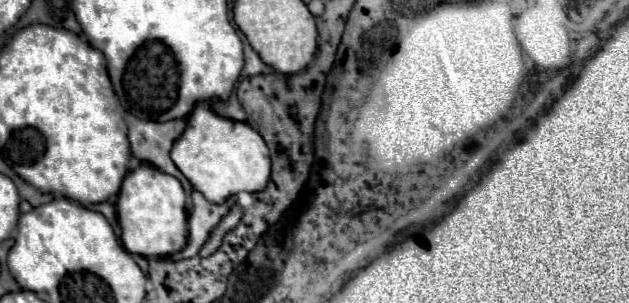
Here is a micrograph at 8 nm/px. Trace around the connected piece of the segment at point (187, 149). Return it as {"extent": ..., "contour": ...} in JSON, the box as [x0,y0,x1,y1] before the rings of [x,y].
{"extent":[171,103,271,203],"contour":[[[197,103],[187,117],[183,135],[173,143],[171,159],[177,169],[201,191],[211,203],[221,203],[239,191],[261,191],[269,181],[271,159],[263,137],[245,121],[233,121],[213,113],[203,103]]]}

